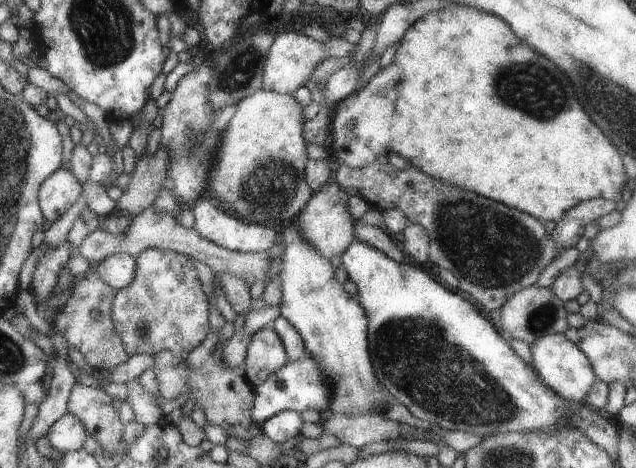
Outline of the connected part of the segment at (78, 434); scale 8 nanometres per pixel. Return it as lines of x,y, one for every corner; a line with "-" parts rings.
70,413
59,418
46,435
54,450
60,452
79,451
87,440
88,433
79,418

